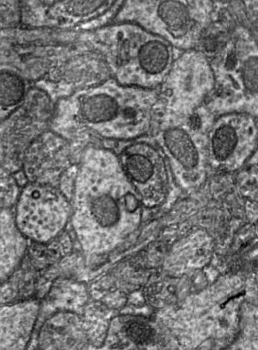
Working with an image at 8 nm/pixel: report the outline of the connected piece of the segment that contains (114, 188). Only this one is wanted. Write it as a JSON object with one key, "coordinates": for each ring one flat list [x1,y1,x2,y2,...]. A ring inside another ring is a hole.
{"coordinates":[[88,146,83,151,70,203,70,222,84,257,98,257,111,252,142,224,141,195,129,181,119,156,105,148],[127,195,132,195,137,201,134,211,127,209]]}

